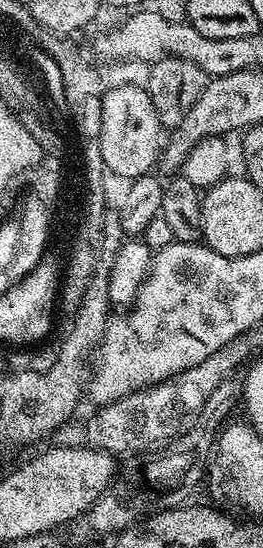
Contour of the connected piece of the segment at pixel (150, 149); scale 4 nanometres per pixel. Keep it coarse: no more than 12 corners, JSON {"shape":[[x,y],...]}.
{"shape":[[145,88],[103,92],[101,162],[143,177],[164,130]]}

